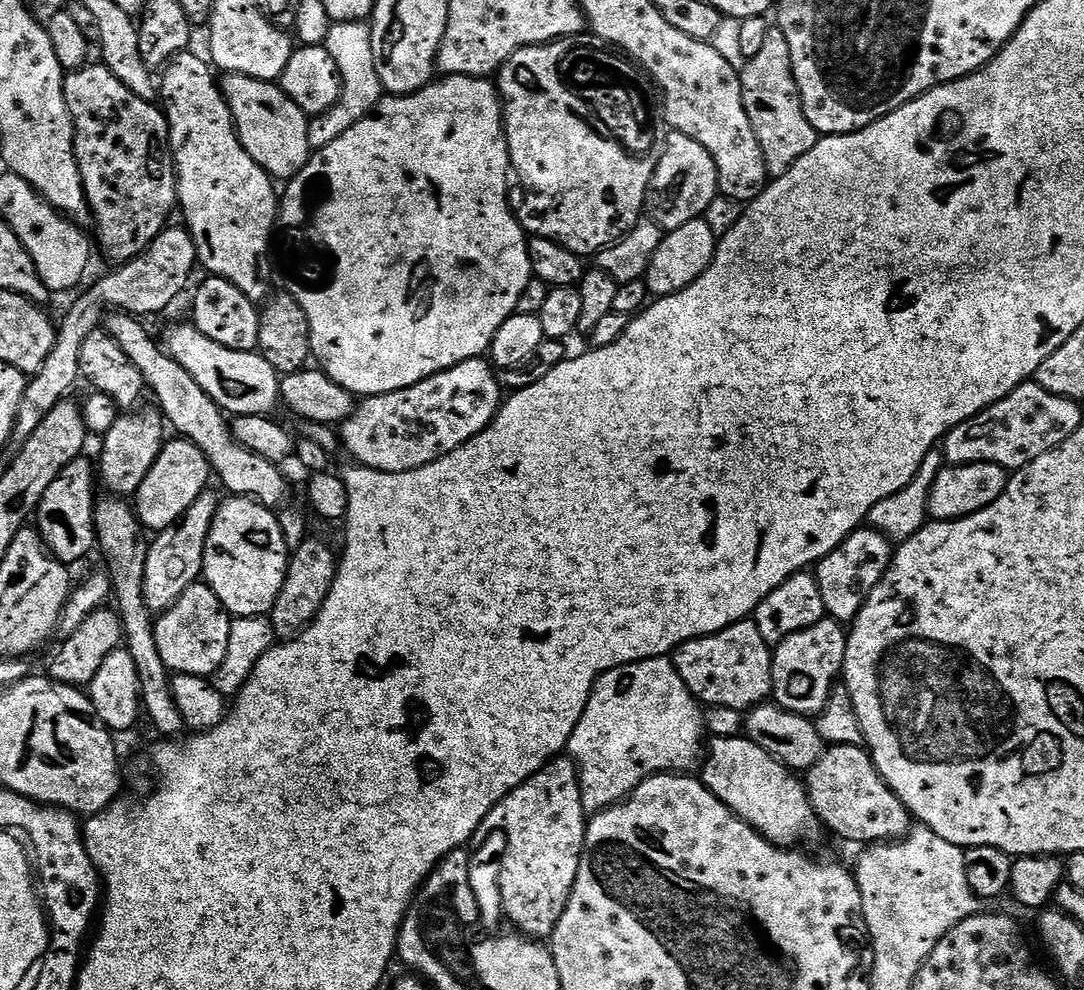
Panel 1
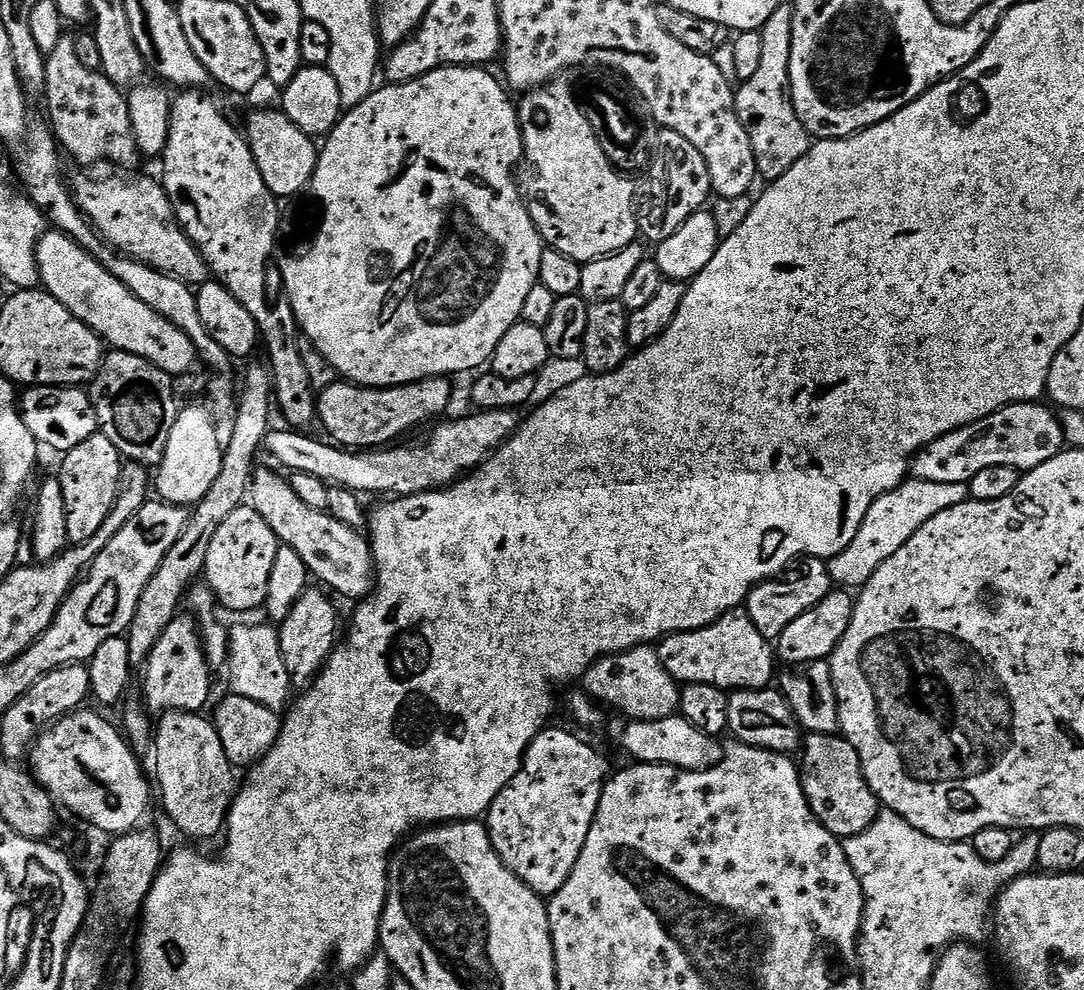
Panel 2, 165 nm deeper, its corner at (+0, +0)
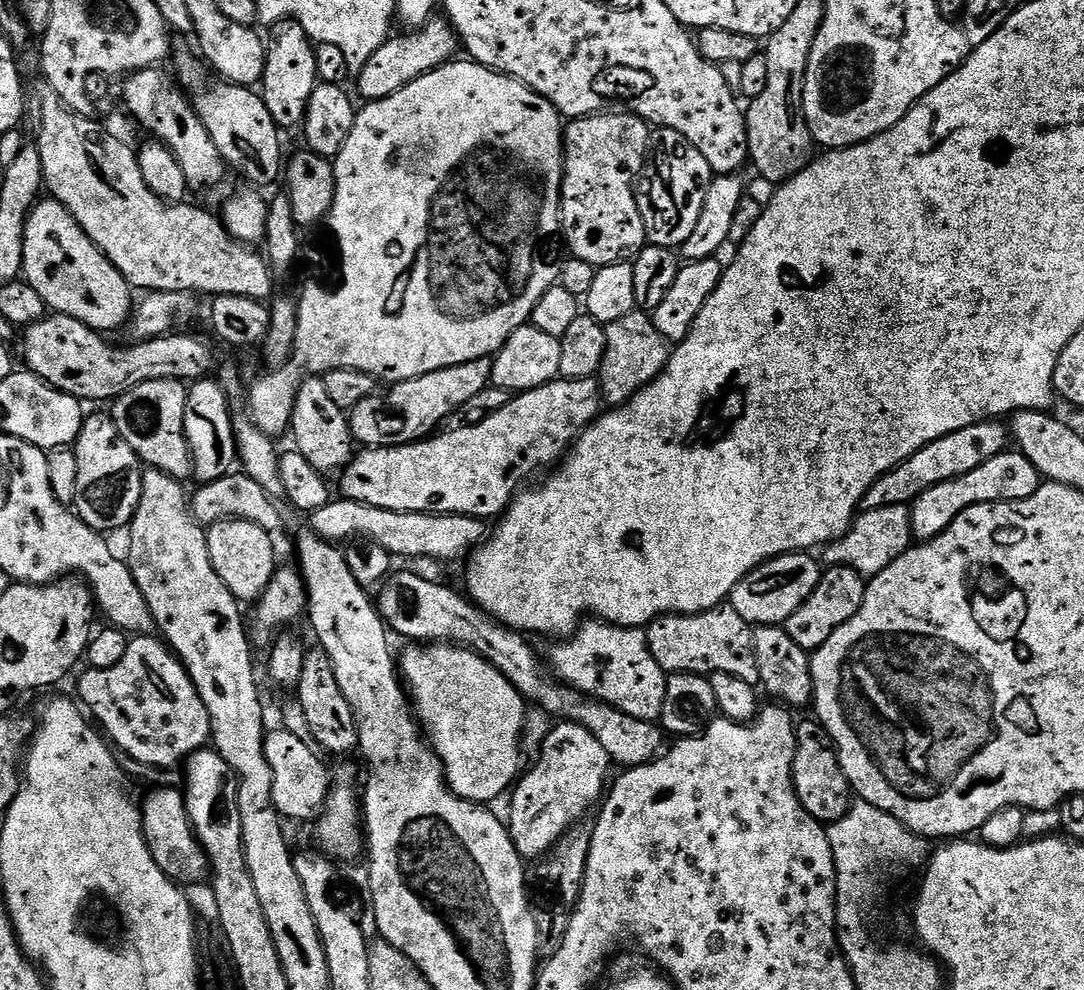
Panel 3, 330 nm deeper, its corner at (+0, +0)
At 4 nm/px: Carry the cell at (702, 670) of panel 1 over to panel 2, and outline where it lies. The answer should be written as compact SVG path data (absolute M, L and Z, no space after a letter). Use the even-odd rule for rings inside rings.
M747 607L723 612L712 624L689 632L669 632L656 648L662 666L677 685L702 682L725 690L753 692L769 687L777 675L778 660L770 641L758 634L758 626L748 616Z

